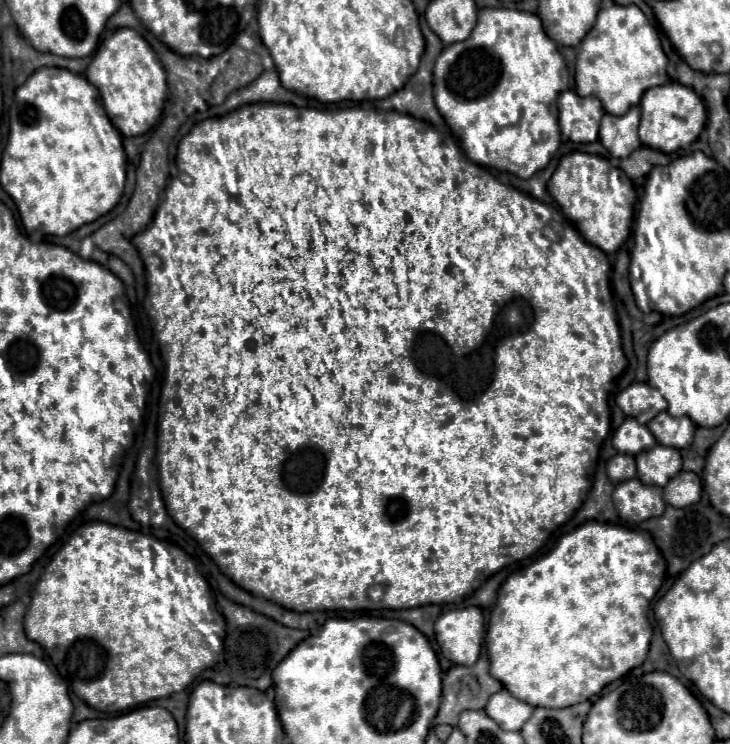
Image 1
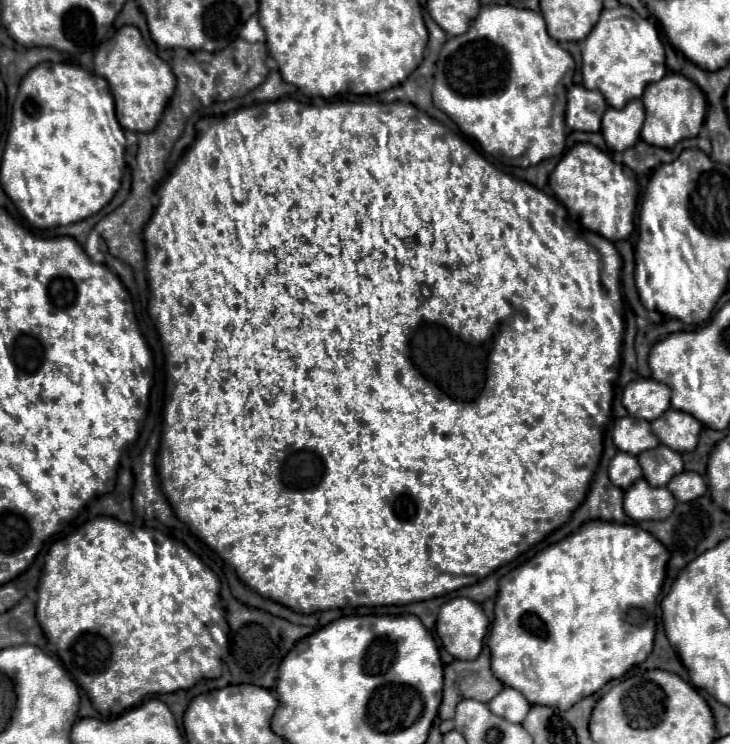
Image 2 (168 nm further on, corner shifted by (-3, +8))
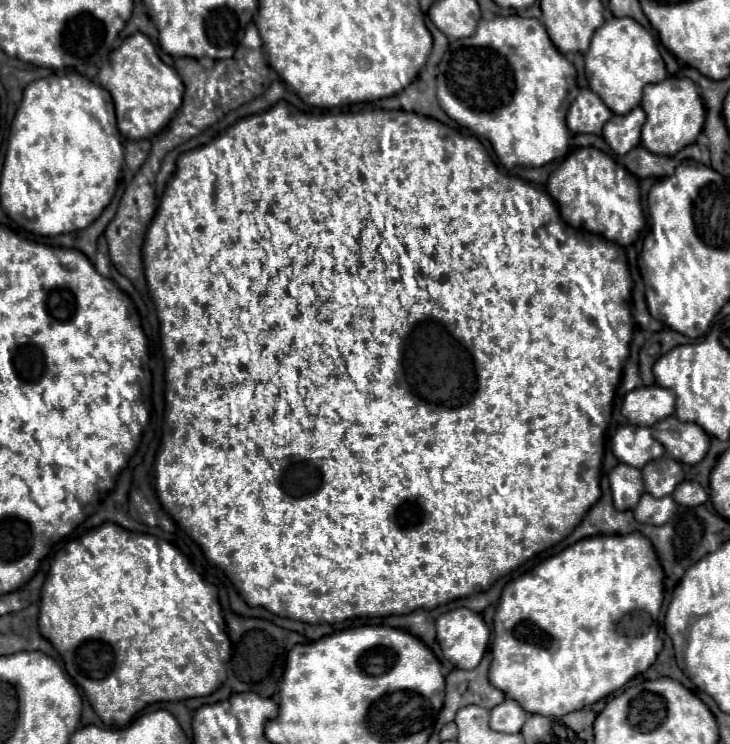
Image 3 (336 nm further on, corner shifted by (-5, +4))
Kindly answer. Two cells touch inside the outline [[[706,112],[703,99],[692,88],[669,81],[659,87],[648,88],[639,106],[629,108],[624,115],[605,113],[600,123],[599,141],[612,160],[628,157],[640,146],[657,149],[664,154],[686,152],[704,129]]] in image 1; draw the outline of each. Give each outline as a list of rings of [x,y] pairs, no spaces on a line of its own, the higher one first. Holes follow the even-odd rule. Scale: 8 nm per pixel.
[[[669,81],[659,87],[648,88],[639,103],[641,120],[639,139],[641,146],[657,149],[664,154],[675,151],[686,152],[690,145],[699,138],[707,120],[707,109],[703,99],[692,88]]]
[[[639,106],[629,108],[624,115],[605,113],[599,128],[599,141],[608,150],[610,159],[628,157],[640,148],[639,123],[641,110]]]

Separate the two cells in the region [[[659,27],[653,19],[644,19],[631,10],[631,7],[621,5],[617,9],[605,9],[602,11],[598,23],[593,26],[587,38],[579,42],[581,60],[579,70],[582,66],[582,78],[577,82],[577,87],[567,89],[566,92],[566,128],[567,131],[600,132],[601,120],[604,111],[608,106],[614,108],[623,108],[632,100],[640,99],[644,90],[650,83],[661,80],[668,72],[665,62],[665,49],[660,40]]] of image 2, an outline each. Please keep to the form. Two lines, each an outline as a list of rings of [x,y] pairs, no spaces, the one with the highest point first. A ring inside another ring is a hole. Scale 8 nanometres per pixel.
[[[631,7],[605,9],[587,38],[579,42],[581,84],[601,92],[610,107],[623,108],[632,100],[640,99],[650,83],[658,82],[668,72],[660,33],[656,21],[644,19]]]
[[[581,82],[566,92],[567,131],[600,132],[601,120],[608,103],[601,92],[586,89]]]

